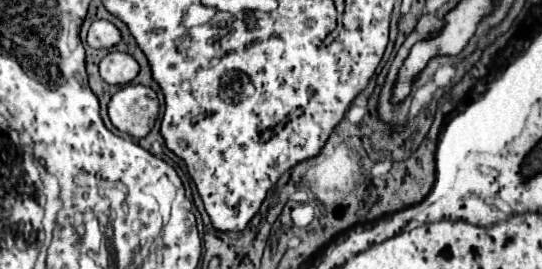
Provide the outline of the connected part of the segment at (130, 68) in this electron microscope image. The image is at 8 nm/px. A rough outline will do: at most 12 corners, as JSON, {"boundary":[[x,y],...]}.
{"boundary":[[109,52],[99,62],[107,84],[129,84],[139,64],[127,52]]}

